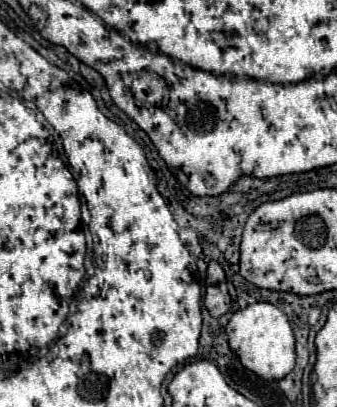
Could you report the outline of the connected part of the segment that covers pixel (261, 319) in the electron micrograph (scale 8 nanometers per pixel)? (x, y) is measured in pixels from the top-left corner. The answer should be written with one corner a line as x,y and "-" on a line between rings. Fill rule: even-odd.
256,302
244,310
234,312
232,320
226,326
226,338
230,348
238,354
242,366
264,380
282,380
296,366
296,342
290,320
270,302

